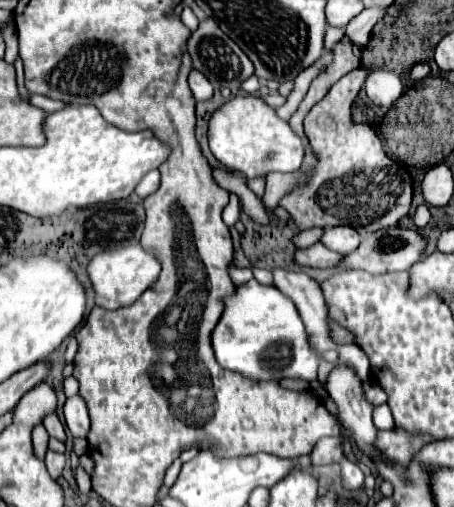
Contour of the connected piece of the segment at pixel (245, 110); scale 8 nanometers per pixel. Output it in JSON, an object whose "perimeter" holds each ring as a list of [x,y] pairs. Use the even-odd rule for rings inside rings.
{"perimeter":[[[236,95],[222,105],[210,119],[208,141],[214,157],[248,179],[266,177],[268,173],[294,173],[304,161],[304,145],[288,121],[280,119],[276,109],[254,95]]]}

